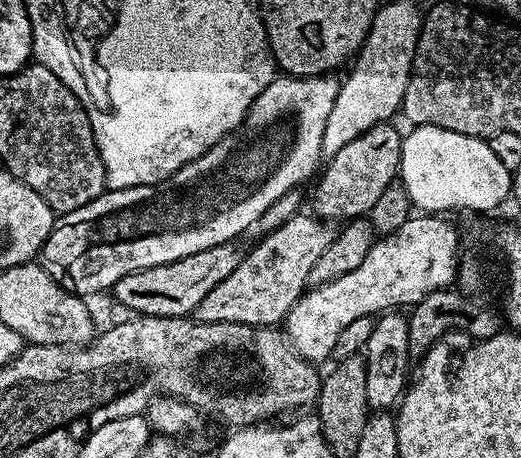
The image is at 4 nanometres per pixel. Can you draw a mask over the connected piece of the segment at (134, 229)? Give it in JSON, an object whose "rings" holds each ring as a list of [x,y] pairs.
{"rings":[[[276,76],[270,84],[253,100],[249,112],[243,118],[243,123],[230,134],[226,134],[213,148],[205,151],[200,158],[185,164],[173,176],[169,176],[164,182],[149,184],[148,186],[130,186],[120,190],[107,190],[97,200],[85,204],[85,208],[77,208],[71,214],[62,215],[61,221],[52,230],[51,235],[45,240],[41,251],[42,265],[54,278],[69,284],[70,289],[80,296],[95,294],[98,290],[110,291],[121,276],[129,276],[129,272],[137,272],[145,268],[153,268],[157,264],[165,264],[173,260],[181,260],[185,256],[193,256],[193,252],[201,252],[205,248],[213,248],[222,242],[235,242],[238,234],[243,234],[247,229],[254,227],[259,221],[259,217],[277,199],[285,194],[290,194],[302,184],[306,178],[314,179],[321,166],[323,149],[321,148],[321,136],[325,130],[325,120],[329,120],[329,112],[333,112],[333,100],[337,100],[340,79],[335,76],[320,76],[318,78],[292,78],[290,76]]]}

